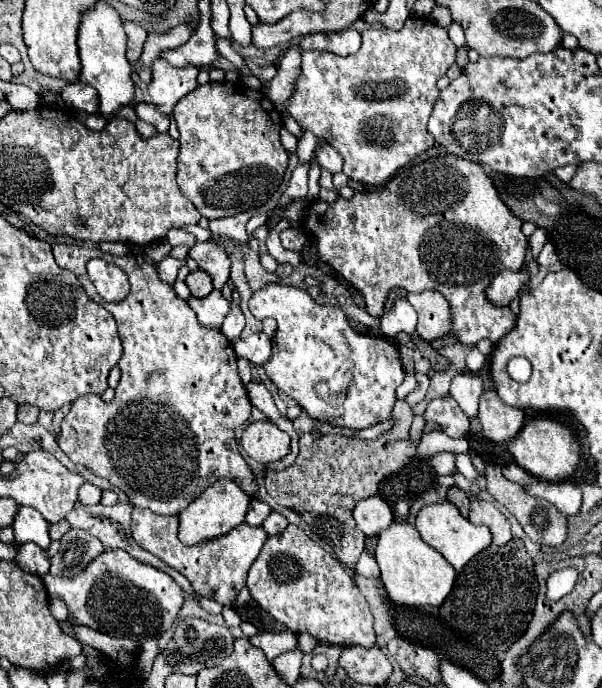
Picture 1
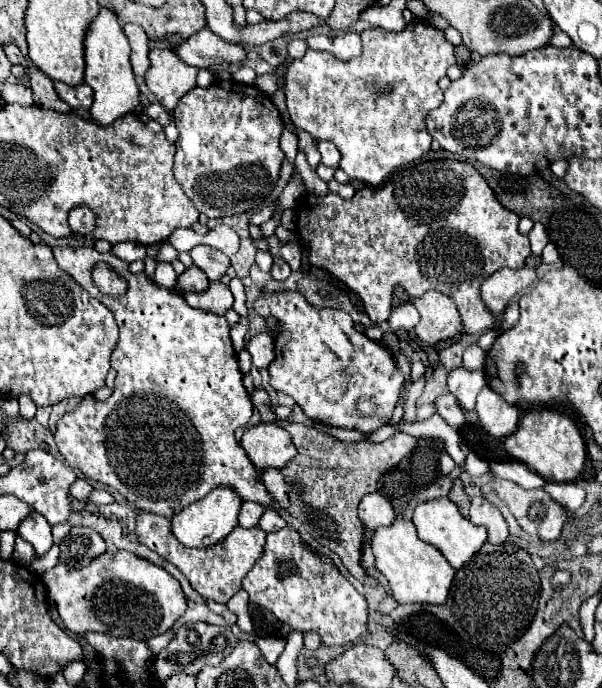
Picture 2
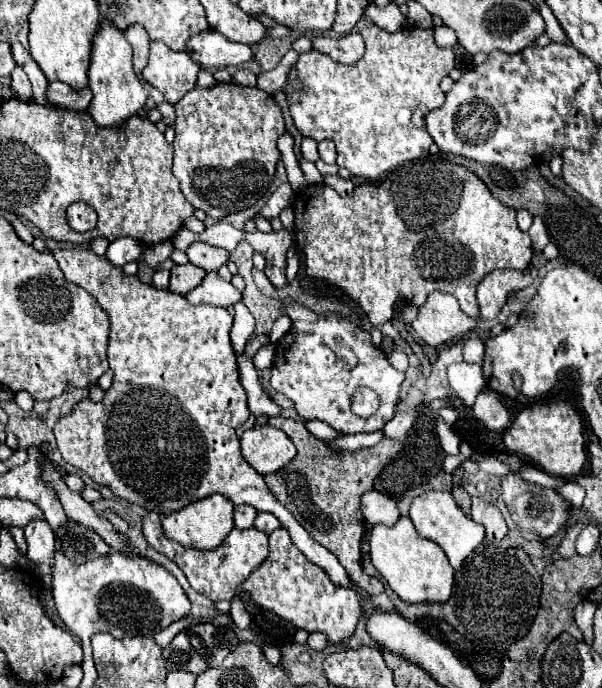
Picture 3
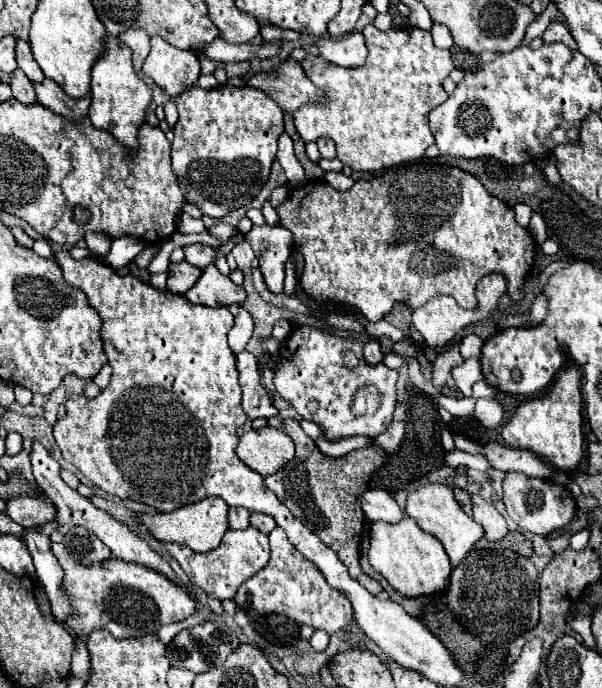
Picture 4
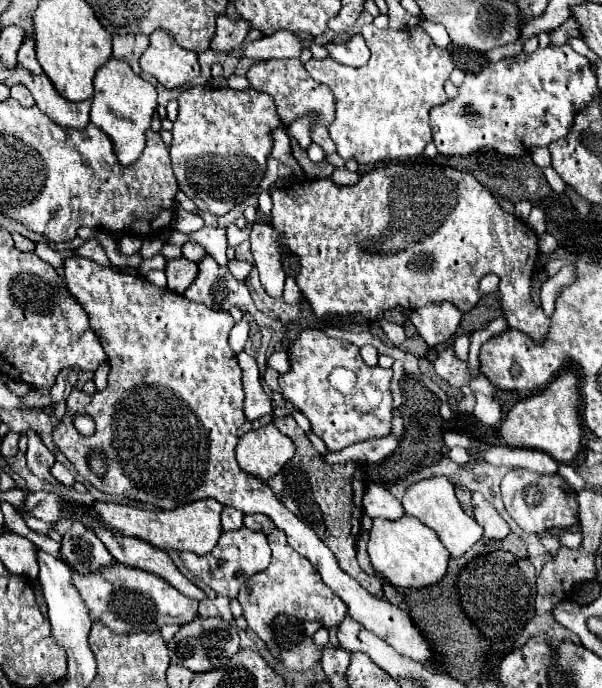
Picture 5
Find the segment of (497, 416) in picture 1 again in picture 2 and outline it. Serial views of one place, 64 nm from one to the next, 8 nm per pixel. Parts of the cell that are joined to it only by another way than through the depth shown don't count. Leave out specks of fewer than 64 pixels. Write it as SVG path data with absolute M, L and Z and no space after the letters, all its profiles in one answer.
M488 386L482 388L482 392L478 394L476 412L484 430L494 438L506 438L518 428L518 408L510 406L500 394L492 392Z

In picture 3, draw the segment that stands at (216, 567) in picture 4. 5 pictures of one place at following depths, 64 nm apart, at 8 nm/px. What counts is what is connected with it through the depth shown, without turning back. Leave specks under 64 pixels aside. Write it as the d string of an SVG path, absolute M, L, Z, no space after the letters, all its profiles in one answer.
M150 512L148 516L144 516L144 536L148 540L150 546L154 546L158 552L166 554L170 560L174 560L180 570L186 574L190 586L198 592L202 592L204 596L208 596L212 602L218 600L232 600L236 594L236 588L266 560L268 556L268 536L256 528L250 530L232 530L226 540L214 548L214 550L192 550L186 548L170 538L164 536L162 532L162 524L156 512Z

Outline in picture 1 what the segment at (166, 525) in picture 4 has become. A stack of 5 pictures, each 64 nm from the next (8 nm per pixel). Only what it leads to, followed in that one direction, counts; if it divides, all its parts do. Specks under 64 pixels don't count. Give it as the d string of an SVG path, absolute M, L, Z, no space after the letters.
M218 480L214 486L206 488L204 494L200 494L184 512L178 514L178 538L192 546L192 544L202 544L206 540L214 540L218 536L228 534L232 528L236 528L240 522L244 522L246 510L250 504L250 496L246 496L238 484L232 480Z

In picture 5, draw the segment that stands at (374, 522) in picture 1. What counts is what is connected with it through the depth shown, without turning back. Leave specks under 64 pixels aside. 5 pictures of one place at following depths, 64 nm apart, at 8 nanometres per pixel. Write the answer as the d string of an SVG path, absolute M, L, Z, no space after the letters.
M368 484L362 498L364 512L370 518L386 518L386 520L398 520L404 516L400 500L396 500L384 486L380 484Z

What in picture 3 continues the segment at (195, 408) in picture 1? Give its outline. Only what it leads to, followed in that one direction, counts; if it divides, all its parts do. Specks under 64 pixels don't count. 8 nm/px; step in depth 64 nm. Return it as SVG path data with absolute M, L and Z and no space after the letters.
M88 248L54 250L54 258L64 276L92 294L100 308L108 314L108 364L114 370L112 386L100 402L89 398L80 400L72 406L70 416L56 422L54 436L62 458L90 476L96 484L108 486L118 498L140 504L162 516L212 494L226 496L234 506L248 504L260 512L270 512L288 530L298 550L310 562L318 564L336 586L358 590L336 556L312 540L298 520L272 496L262 474L258 474L240 454L236 428L248 420L250 412L238 378L236 354L228 336L234 320L228 310L218 306L192 306L176 292L158 290L152 284L140 282L138 276L124 276L122 268L110 264L104 256L96 256Z

